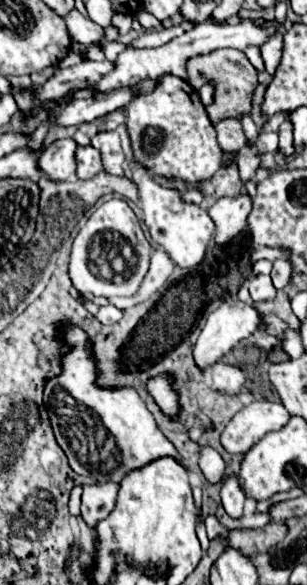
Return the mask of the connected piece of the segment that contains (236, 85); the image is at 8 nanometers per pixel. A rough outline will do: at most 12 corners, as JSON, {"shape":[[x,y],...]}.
{"shape":[[238,49],[188,59],[190,85],[212,83],[212,123],[250,113],[256,69]]}

